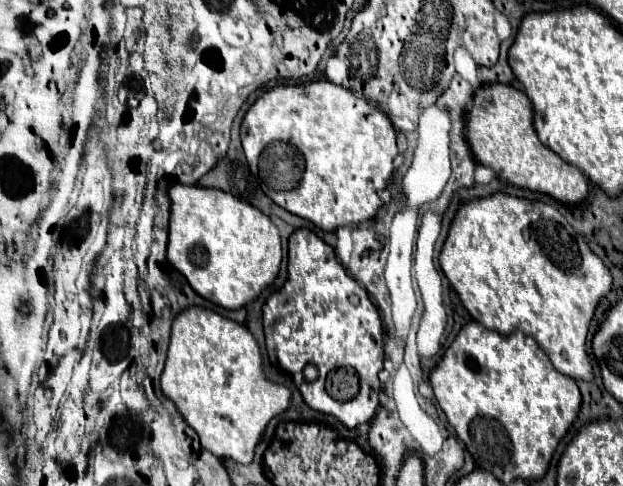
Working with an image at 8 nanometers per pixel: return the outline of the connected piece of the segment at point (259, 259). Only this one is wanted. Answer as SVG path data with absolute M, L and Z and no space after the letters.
M175 183L169 187L169 199L171 217L167 261L187 279L197 295L225 309L241 309L245 303L253 301L269 283L273 283L281 265L281 237L267 215L263 215L257 207L233 197L231 193L199 185Z

